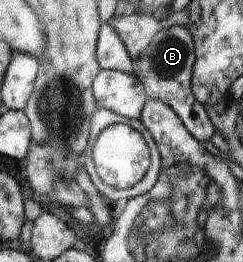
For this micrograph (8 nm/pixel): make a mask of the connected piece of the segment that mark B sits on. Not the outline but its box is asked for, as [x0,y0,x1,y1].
[134,25,217,143]

